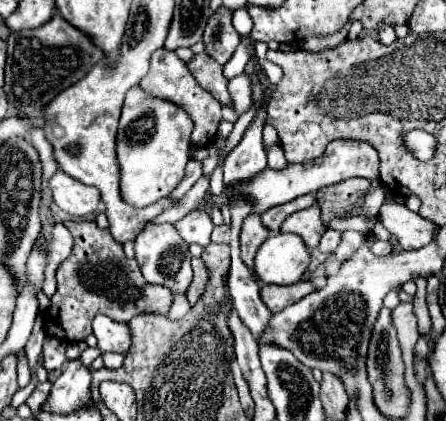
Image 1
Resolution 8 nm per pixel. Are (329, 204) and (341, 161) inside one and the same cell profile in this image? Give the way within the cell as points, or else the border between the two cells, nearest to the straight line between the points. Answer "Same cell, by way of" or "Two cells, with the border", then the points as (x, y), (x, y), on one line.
Two cells, with the border (315, 194), (324, 187), (329, 187), (330, 185), (335, 185), (344, 182), (346, 181), (346, 179), (361, 177), (369, 179), (371, 182)

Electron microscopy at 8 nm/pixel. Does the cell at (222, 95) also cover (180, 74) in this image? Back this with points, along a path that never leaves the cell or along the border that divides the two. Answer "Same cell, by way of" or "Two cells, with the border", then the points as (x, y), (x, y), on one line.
Two cells, with the border (188, 64), (199, 86), (202, 86), (203, 90), (211, 93), (223, 106)

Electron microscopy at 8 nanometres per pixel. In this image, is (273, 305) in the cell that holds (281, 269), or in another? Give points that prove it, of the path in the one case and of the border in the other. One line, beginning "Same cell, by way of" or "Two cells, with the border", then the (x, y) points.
Two cells, with the border (260, 284), (283, 286), (294, 285), (294, 283), (298, 283), (298, 281), (303, 281), (305, 278)

